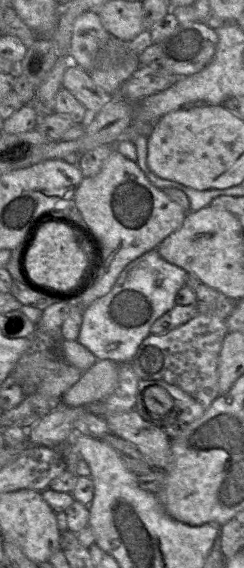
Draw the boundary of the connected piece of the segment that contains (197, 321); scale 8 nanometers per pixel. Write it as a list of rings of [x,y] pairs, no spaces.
[[[200,314],[166,334],[148,335],[141,342],[131,362],[138,381],[163,380],[182,389],[187,394],[187,399],[174,400],[173,408],[161,418],[156,418],[144,404],[144,390],[137,390],[134,408],[136,412],[144,420],[160,428],[179,421],[189,424],[201,417],[219,396],[218,359],[227,333],[226,320],[214,315]]]

